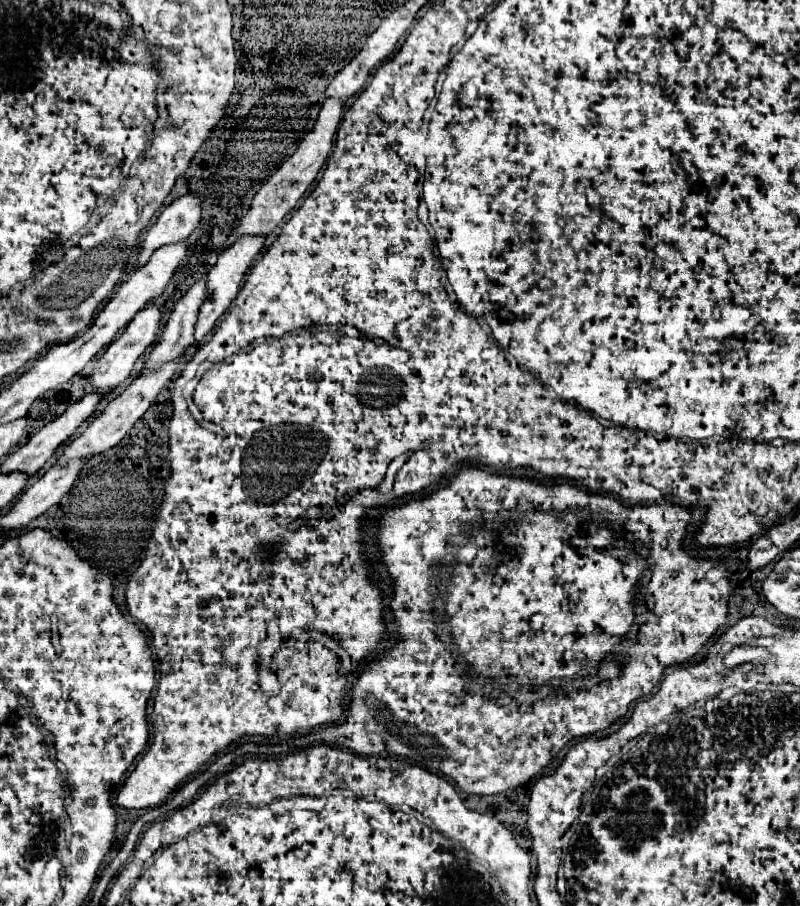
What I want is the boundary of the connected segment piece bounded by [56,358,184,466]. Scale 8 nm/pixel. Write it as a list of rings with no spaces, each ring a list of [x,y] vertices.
[[[178,358],[178,360],[174,360],[174,362],[164,364],[158,372],[144,372],[140,378],[136,378],[120,396],[116,396],[116,398],[88,424],[88,428],[86,428],[80,436],[76,436],[76,438],[62,450],[62,454],[60,454],[60,458],[56,460],[56,464],[58,464],[58,466],[66,466],[70,458],[92,458],[92,456],[102,454],[104,450],[116,446],[116,444],[128,434],[128,430],[142,418],[142,414],[150,408],[150,404],[154,402],[154,398],[158,396],[158,392],[164,388],[164,384],[174,376],[174,372],[180,370],[182,362],[184,362],[184,358]]]

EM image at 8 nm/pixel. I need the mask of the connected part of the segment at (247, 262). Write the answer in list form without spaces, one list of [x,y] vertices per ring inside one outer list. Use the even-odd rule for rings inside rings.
[[[246,236],[242,240],[236,240],[234,246],[230,246],[226,252],[222,252],[220,258],[218,258],[218,262],[216,262],[216,266],[210,268],[210,272],[206,274],[208,302],[204,302],[202,308],[200,308],[200,312],[198,312],[198,322],[196,322],[196,332],[194,332],[196,342],[204,340],[204,336],[214,328],[216,320],[228,310],[228,306],[232,304],[232,300],[238,296],[242,278],[248,272],[248,268],[252,266],[252,262],[256,260],[256,256],[262,252],[262,248],[264,248],[264,238],[262,236]]]

